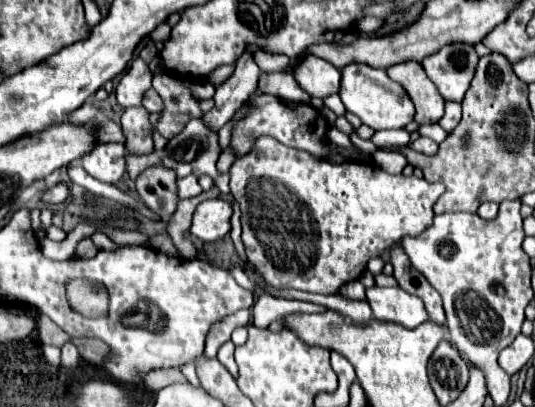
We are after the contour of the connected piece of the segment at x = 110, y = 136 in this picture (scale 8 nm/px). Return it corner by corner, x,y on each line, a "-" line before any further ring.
104,122
102,130
98,132
100,142
126,142
126,134
122,134
122,124

